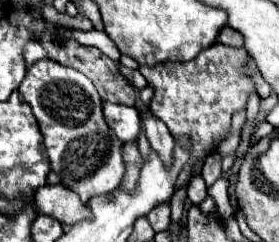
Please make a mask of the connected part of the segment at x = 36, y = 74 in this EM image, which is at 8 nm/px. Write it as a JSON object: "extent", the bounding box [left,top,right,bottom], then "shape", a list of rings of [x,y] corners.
{"extent":[20,58,124,204],"shape":[[[48,58],[38,60],[26,70],[20,92],[32,106],[52,170],[62,176],[64,186],[72,188],[84,204],[92,196],[108,194],[118,188],[124,176],[124,160],[120,154],[122,142],[104,122],[102,98],[82,72]]]}

